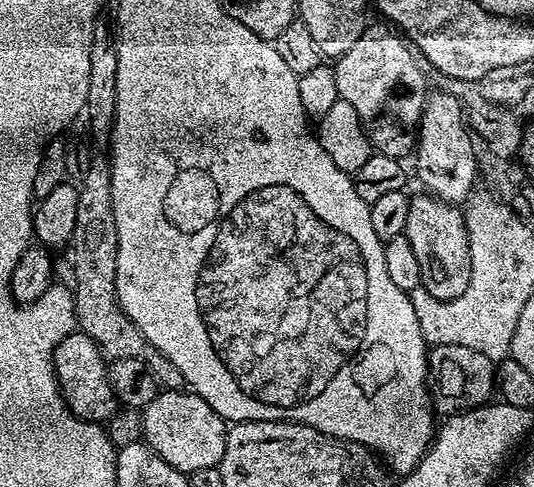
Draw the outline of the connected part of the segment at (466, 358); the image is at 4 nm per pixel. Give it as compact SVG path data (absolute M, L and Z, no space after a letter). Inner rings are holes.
M433 346L428 353L428 385L432 390L432 409L435 414L450 415L455 410L481 409L491 404L496 397L496 362L480 351L472 351L472 347Z

